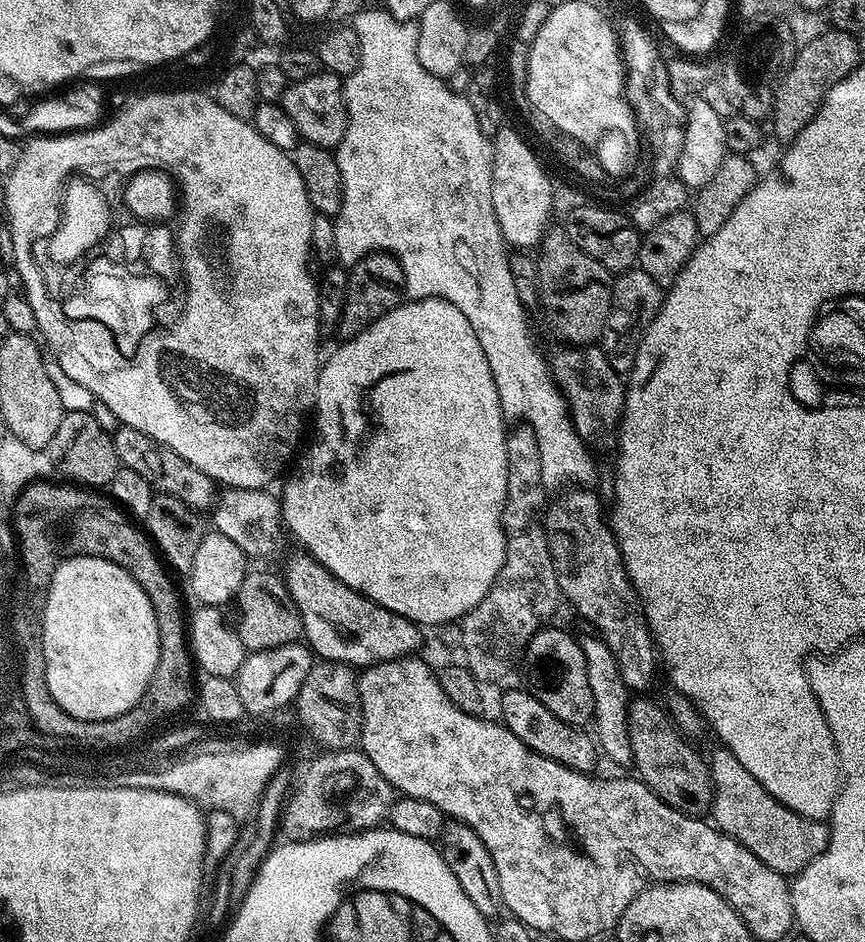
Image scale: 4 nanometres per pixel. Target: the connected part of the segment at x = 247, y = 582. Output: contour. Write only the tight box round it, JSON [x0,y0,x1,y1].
[234,571,304,652]

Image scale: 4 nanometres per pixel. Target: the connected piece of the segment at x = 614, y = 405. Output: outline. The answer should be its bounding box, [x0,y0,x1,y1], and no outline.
[550,346,625,442]

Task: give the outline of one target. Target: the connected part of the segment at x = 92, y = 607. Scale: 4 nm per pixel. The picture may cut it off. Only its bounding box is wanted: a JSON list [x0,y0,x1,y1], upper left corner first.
[41,555,158,720]

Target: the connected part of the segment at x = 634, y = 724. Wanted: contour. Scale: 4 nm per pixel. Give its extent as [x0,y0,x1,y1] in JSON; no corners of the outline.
[628,698,712,817]

